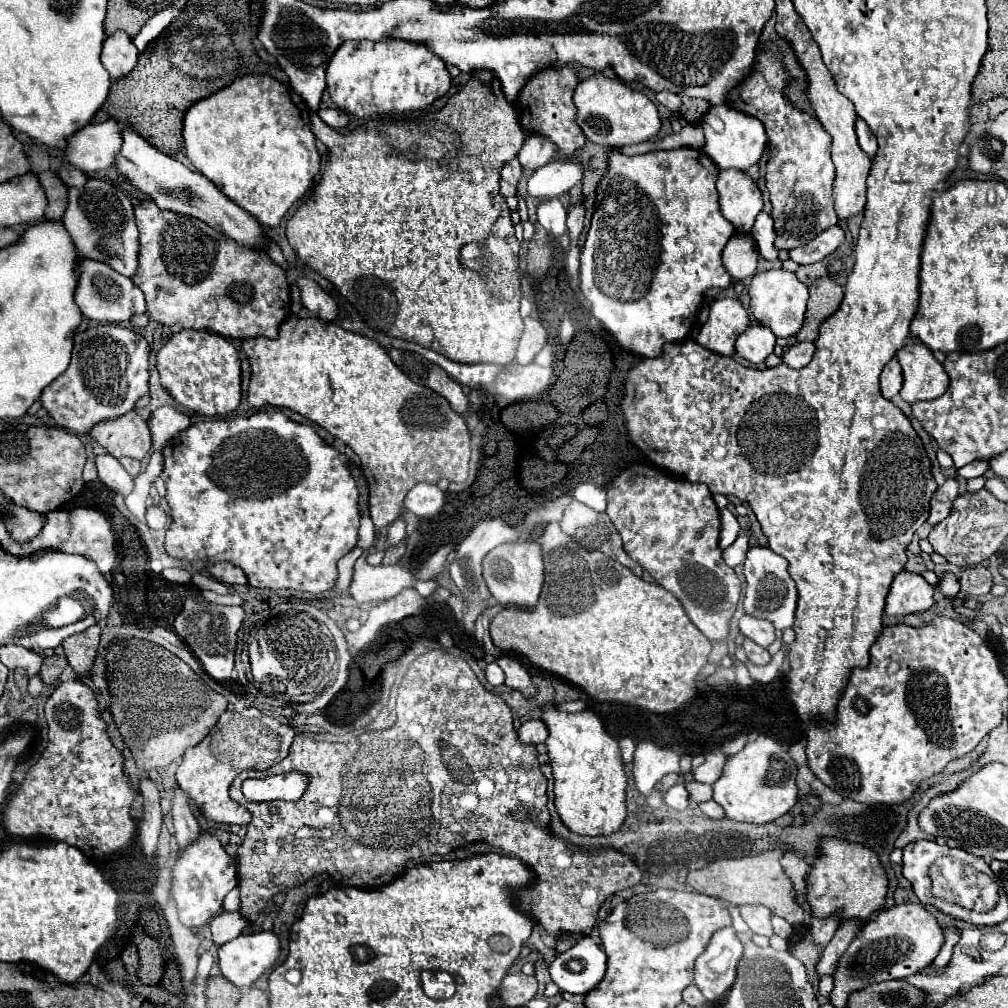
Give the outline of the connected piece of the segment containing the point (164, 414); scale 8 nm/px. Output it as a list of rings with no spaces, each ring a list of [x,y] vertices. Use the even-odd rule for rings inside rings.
[[[161,406],[157,408],[149,420],[147,420],[149,428],[151,428],[151,436],[153,436],[153,448],[155,450],[163,450],[165,444],[179,434],[181,430],[187,430],[187,426],[191,424],[189,416],[175,410],[173,406]]]

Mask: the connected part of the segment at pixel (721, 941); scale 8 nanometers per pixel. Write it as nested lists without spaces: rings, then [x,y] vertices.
[[[733,926],[717,930],[705,952],[695,960],[695,984],[703,996],[713,1002],[719,1000],[735,982],[737,962],[743,956],[743,942]]]

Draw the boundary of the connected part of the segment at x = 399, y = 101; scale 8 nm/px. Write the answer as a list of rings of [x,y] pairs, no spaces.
[[[403,38],[343,42],[327,66],[327,90],[335,106],[351,116],[405,114],[425,110],[451,88],[447,64],[421,42]]]

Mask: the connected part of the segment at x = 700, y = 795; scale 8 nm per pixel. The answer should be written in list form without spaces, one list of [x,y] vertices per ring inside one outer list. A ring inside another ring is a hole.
[[[689,780],[685,782],[687,786],[687,792],[689,796],[699,804],[699,802],[705,802],[705,800],[711,800],[711,786],[709,784],[699,784],[695,780]]]

